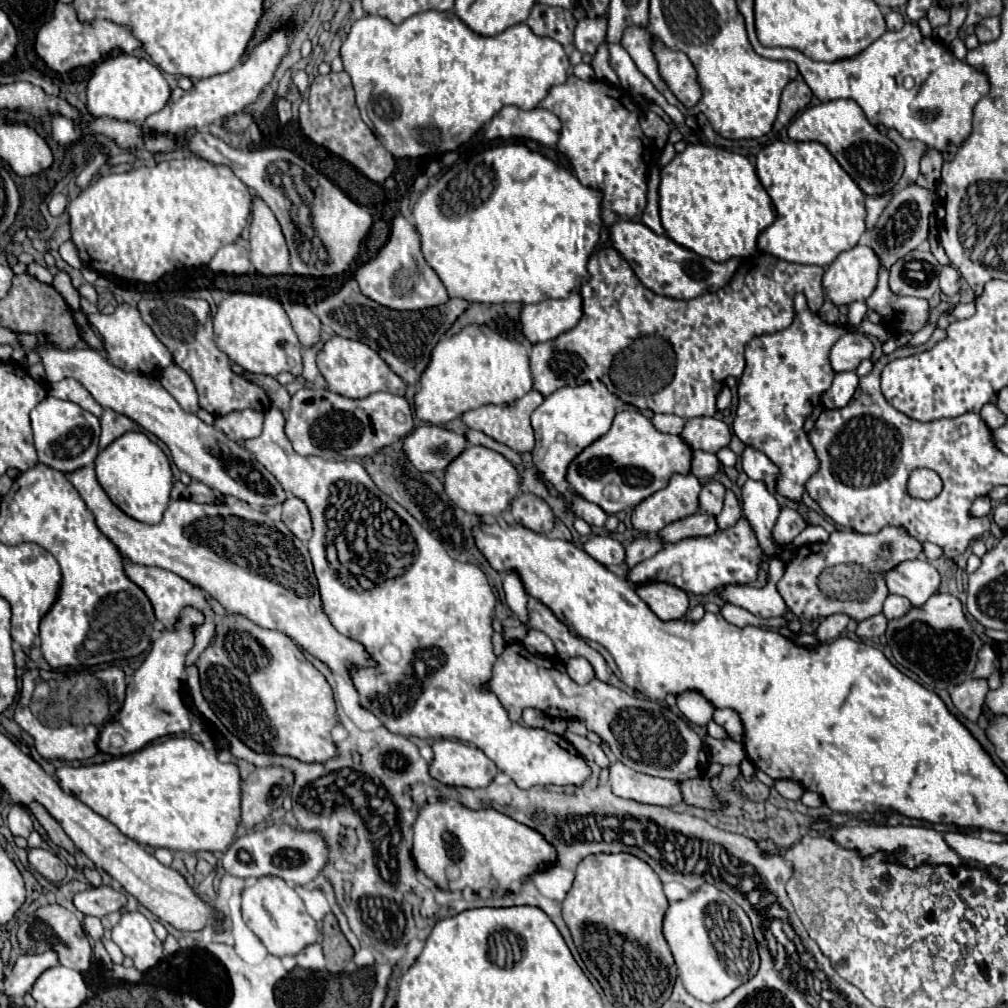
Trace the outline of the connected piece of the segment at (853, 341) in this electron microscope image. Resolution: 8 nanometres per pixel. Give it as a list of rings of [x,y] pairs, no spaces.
[[[845,333],[835,341],[835,345],[829,353],[829,361],[831,361],[831,367],[835,373],[855,371],[855,367],[863,359],[869,359],[871,353],[873,353],[873,345],[865,335]]]

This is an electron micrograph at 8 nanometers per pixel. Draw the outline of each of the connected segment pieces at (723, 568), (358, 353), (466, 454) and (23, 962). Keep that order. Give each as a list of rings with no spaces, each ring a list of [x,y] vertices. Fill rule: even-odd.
[[[741,517],[733,527],[717,531],[709,537],[693,537],[677,543],[663,545],[663,549],[651,559],[641,561],[629,571],[633,585],[663,581],[693,595],[709,595],[711,591],[731,583],[751,583],[757,579],[757,569],[763,559],[757,537],[751,525]]]
[[[335,335],[331,341],[325,343],[325,347],[317,353],[317,365],[321,375],[327,381],[327,389],[333,393],[339,393],[343,397],[351,399],[363,399],[375,391],[389,391],[395,395],[405,395],[405,385],[399,375],[395,375],[387,363],[365,343],[343,339]]]
[[[467,445],[465,451],[455,457],[445,469],[445,493],[457,507],[475,515],[499,517],[503,509],[509,507],[511,499],[519,491],[519,477],[515,467],[497,451],[479,445]]]
[[[45,951],[45,953],[37,953],[37,955],[21,955],[11,971],[9,977],[3,979],[3,995],[7,997],[25,997],[33,983],[37,981],[37,977],[49,969],[55,967],[57,955],[53,955],[53,951]]]

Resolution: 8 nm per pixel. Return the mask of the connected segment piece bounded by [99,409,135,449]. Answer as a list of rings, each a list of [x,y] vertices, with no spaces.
[[[105,409],[105,413],[101,415],[101,441],[99,441],[99,447],[105,449],[117,437],[121,437],[127,431],[133,431],[133,429],[135,429],[135,423],[129,417],[119,415],[113,409]]]

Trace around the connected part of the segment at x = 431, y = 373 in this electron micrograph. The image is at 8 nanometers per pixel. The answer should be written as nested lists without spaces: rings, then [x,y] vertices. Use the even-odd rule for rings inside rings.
[[[469,325],[433,349],[433,359],[425,375],[421,375],[419,391],[415,393],[415,415],[425,423],[445,425],[481,405],[509,405],[531,389],[529,349],[485,325]]]

